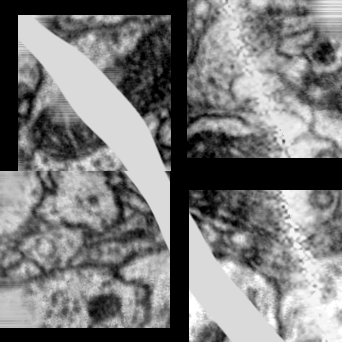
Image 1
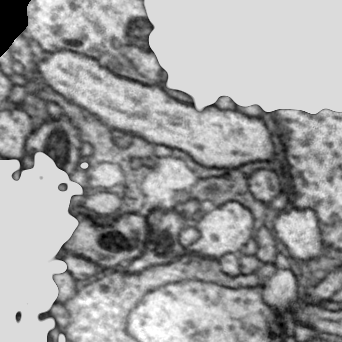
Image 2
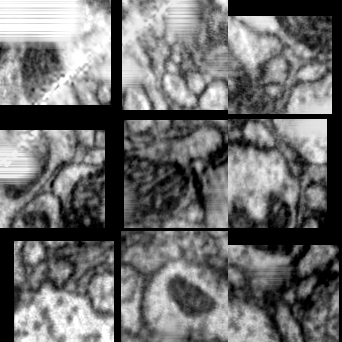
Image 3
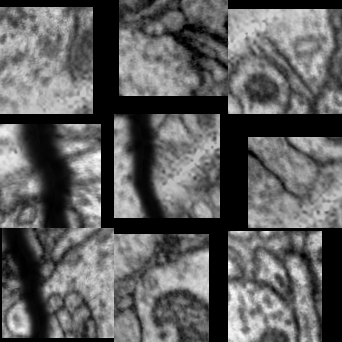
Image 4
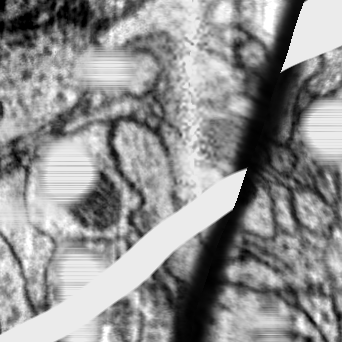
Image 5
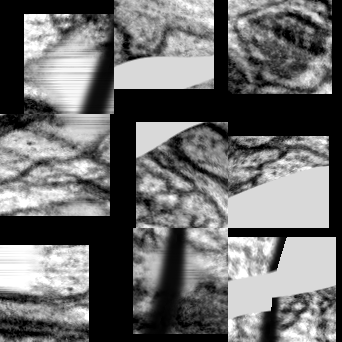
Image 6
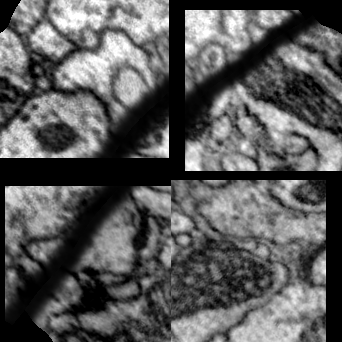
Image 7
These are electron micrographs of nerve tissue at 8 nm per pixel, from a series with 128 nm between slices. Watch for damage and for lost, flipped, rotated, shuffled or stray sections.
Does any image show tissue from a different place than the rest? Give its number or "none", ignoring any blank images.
6

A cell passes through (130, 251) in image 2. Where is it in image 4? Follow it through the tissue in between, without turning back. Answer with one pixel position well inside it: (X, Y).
(264, 90)

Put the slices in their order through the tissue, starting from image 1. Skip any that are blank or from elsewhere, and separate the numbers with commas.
1, 7, 3, 4, 5, 2

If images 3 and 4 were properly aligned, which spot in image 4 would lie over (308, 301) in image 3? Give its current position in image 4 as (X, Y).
(292, 193)

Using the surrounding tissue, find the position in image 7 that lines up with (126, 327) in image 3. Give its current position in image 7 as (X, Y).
(88, 57)

